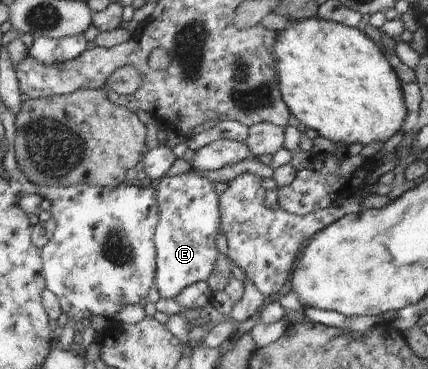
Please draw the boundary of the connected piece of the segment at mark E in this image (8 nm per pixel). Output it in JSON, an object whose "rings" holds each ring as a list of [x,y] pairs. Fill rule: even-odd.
{"rings":[[[190,170],[175,177],[162,177],[158,182],[152,184],[159,206],[159,224],[153,239],[157,252],[155,287],[161,298],[176,299],[192,283],[207,282],[212,272],[219,253],[214,243],[214,237],[220,230],[219,196],[214,192],[214,185],[214,182],[206,180],[201,172],[196,172],[196,170]]]}

